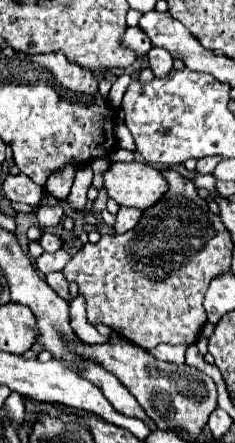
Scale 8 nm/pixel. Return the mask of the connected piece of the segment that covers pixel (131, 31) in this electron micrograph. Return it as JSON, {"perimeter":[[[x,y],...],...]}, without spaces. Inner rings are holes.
{"perimeter":[[[129,27],[123,35],[123,45],[133,49],[139,57],[145,57],[145,53],[149,53],[151,49],[151,41],[149,37],[139,29],[139,27]]]}

